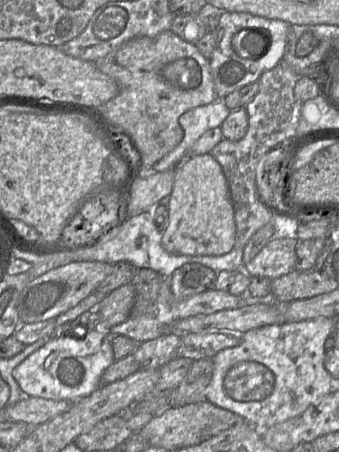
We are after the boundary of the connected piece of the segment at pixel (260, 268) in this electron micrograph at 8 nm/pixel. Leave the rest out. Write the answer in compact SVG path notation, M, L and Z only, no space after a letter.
M297 238L270 240L243 270L250 276L264 276L276 279L295 270Z

